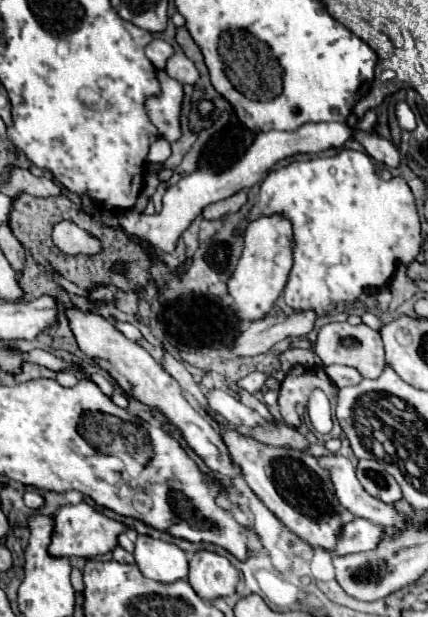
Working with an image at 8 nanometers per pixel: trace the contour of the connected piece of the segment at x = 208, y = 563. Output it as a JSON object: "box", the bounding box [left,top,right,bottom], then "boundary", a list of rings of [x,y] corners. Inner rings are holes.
{"box":[188,551,238,601],"boundary":[[[198,551],[190,555],[188,583],[200,595],[200,599],[214,601],[232,595],[238,585],[238,571],[226,557],[210,551]]]}

